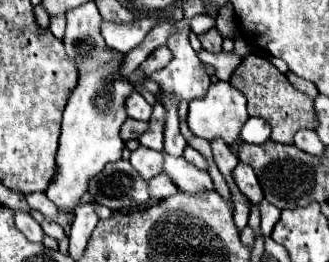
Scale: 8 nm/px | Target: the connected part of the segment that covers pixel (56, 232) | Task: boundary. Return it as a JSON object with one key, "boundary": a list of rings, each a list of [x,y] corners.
{"boundary":[[[43,220],[43,222],[41,222],[41,228],[43,228],[43,232],[45,232],[47,236],[51,236],[51,238],[55,238],[57,242],[65,238],[65,232],[63,232],[63,228],[61,228],[59,224],[55,224],[55,222],[51,222],[51,220]]]}

